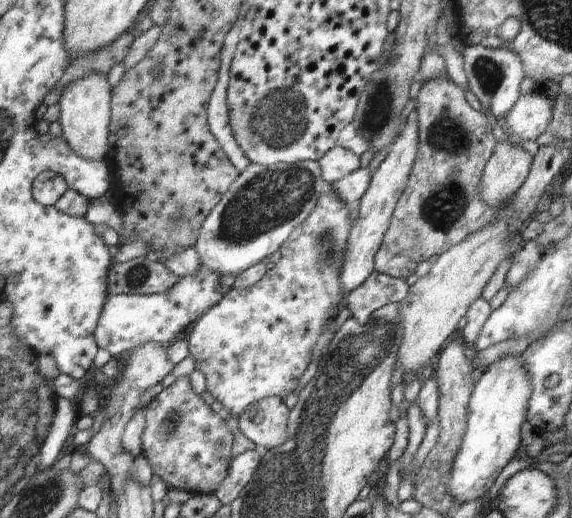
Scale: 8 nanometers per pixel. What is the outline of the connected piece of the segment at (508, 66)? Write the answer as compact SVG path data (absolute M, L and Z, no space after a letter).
M479 44L463 46L465 47L464 71L468 89L477 96L484 111L491 110L495 115L506 116L521 95L519 85L525 78L521 56L511 48L488 48Z

